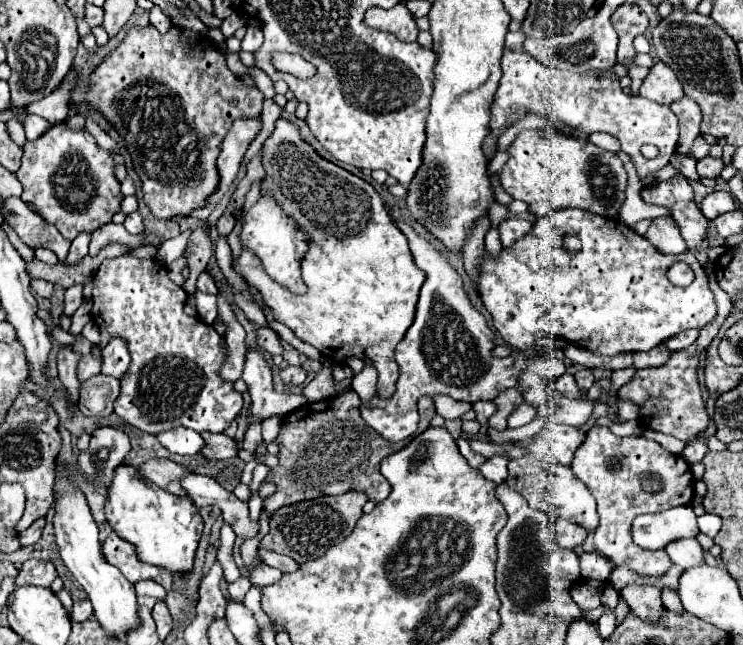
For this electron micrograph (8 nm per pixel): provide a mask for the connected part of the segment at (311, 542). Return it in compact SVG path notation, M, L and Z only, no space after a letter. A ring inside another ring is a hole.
M351 490L341 496L323 496L323 498L305 500L293 506L283 506L281 510L277 510L277 514L271 520L269 534L263 538L263 548L285 554L293 558L297 564L317 560L319 556L325 554L327 548L339 544L353 532L357 520L363 514L361 508L365 502L367 502L367 496L363 492Z

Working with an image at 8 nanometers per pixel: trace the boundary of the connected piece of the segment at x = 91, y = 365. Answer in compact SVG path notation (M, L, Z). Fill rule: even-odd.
M87 354L87 356L81 356L79 364L77 364L77 376L81 382L89 380L91 376L99 374L101 372L101 358L93 356L93 354Z

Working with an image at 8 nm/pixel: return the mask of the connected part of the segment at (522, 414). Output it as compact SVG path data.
M523 402L523 404L509 416L507 424L509 424L509 428L519 428L519 426L523 426L523 424L529 424L529 422L535 418L535 414L537 414L537 410L535 410L533 406L529 406L527 402Z

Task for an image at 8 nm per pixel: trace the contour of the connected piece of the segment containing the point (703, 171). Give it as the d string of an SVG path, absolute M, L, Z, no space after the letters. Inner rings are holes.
M705 156L703 160L697 162L697 174L701 178L719 178L721 172L725 168L725 162L721 158L711 158L711 156Z

